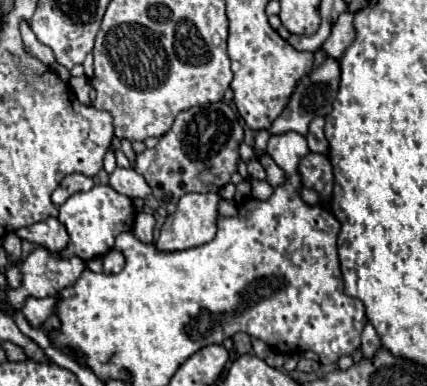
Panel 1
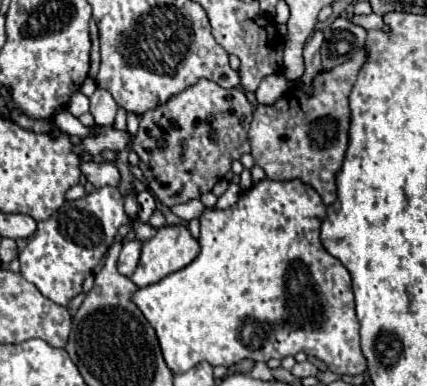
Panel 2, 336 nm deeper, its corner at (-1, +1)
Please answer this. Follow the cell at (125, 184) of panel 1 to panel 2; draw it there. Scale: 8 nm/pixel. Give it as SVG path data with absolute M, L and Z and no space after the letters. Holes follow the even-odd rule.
M80 161L80 171L94 187L118 187L120 173L112 163L94 163L94 161Z

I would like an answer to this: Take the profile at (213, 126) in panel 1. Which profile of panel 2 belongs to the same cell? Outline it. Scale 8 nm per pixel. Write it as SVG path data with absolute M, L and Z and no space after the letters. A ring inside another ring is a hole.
M200 79L184 91L172 95L166 103L142 113L140 129L134 135L134 151L140 157L138 167L150 183L150 191L168 207L198 199L200 195L212 191L212 187L230 171L230 163L240 159L240 155L250 153L246 133L252 121L252 111L254 109L246 99L244 89L224 89L210 79Z

